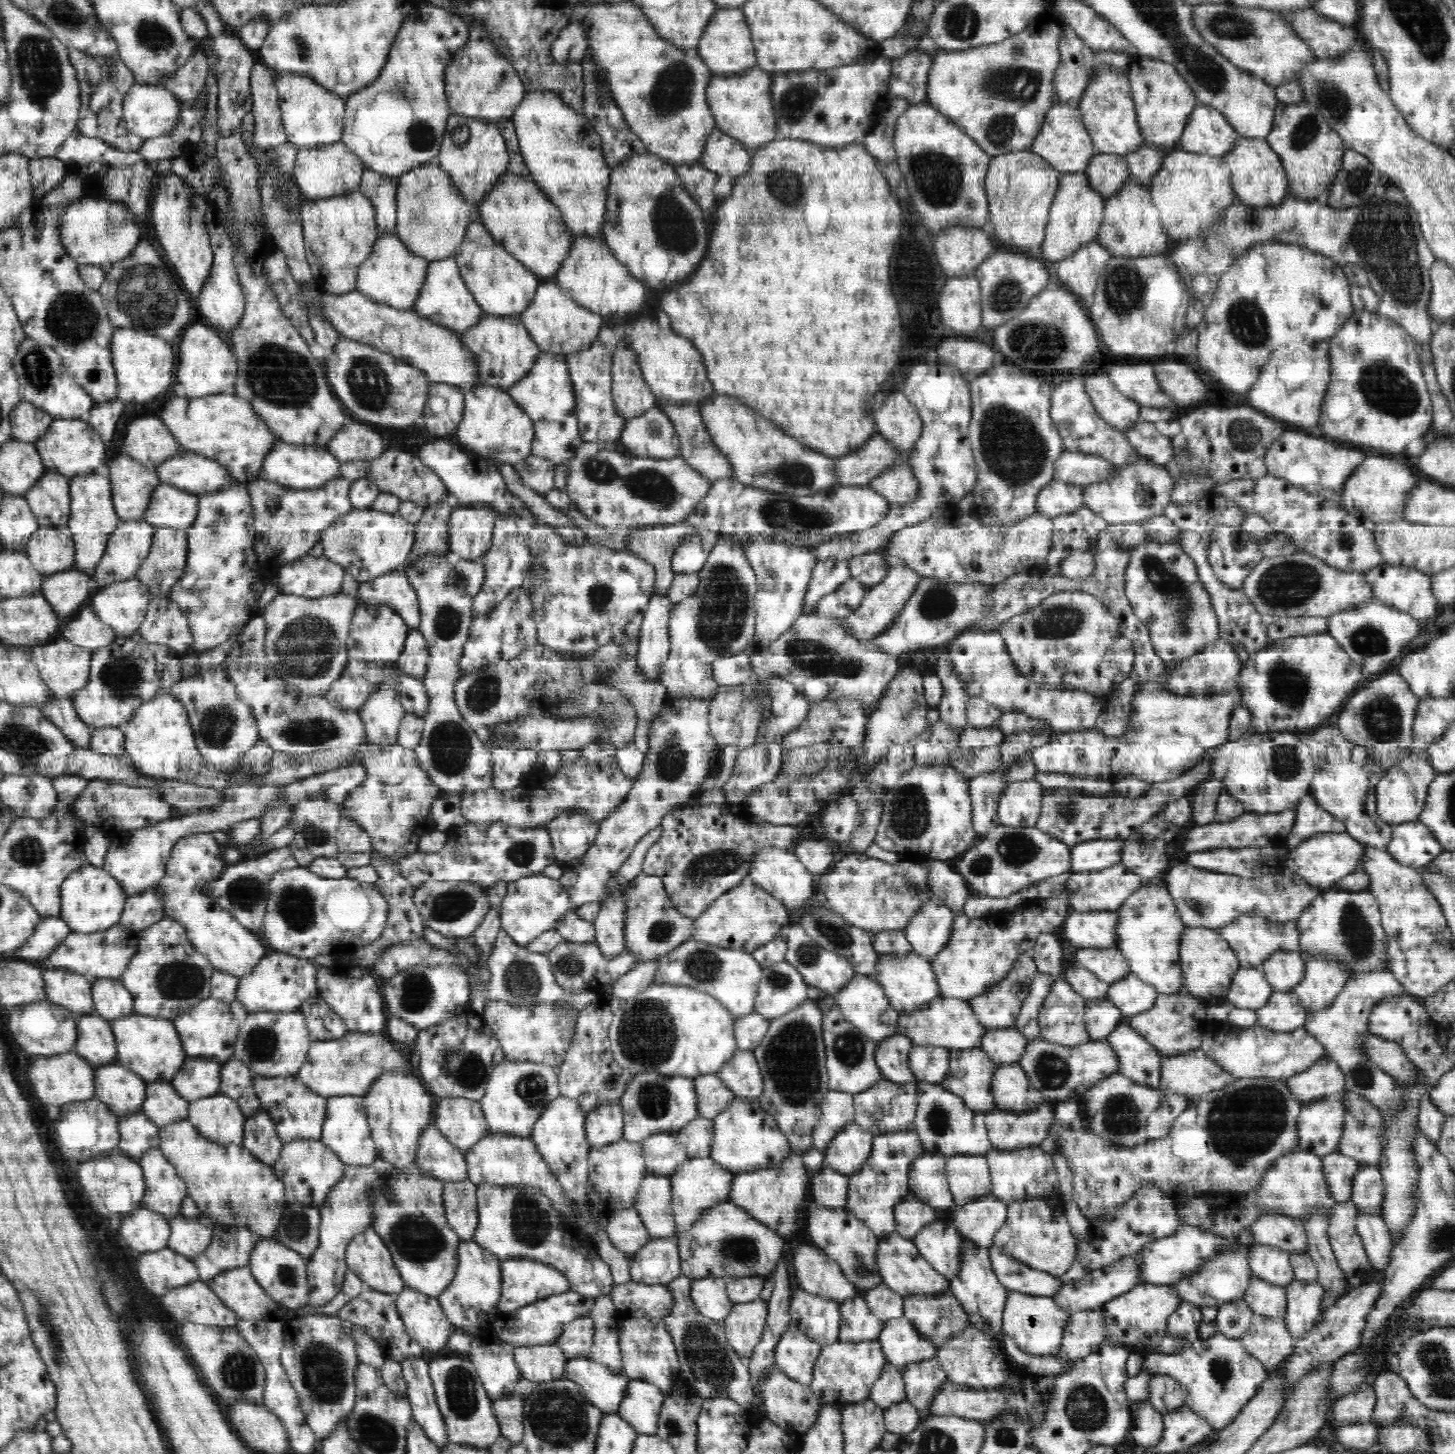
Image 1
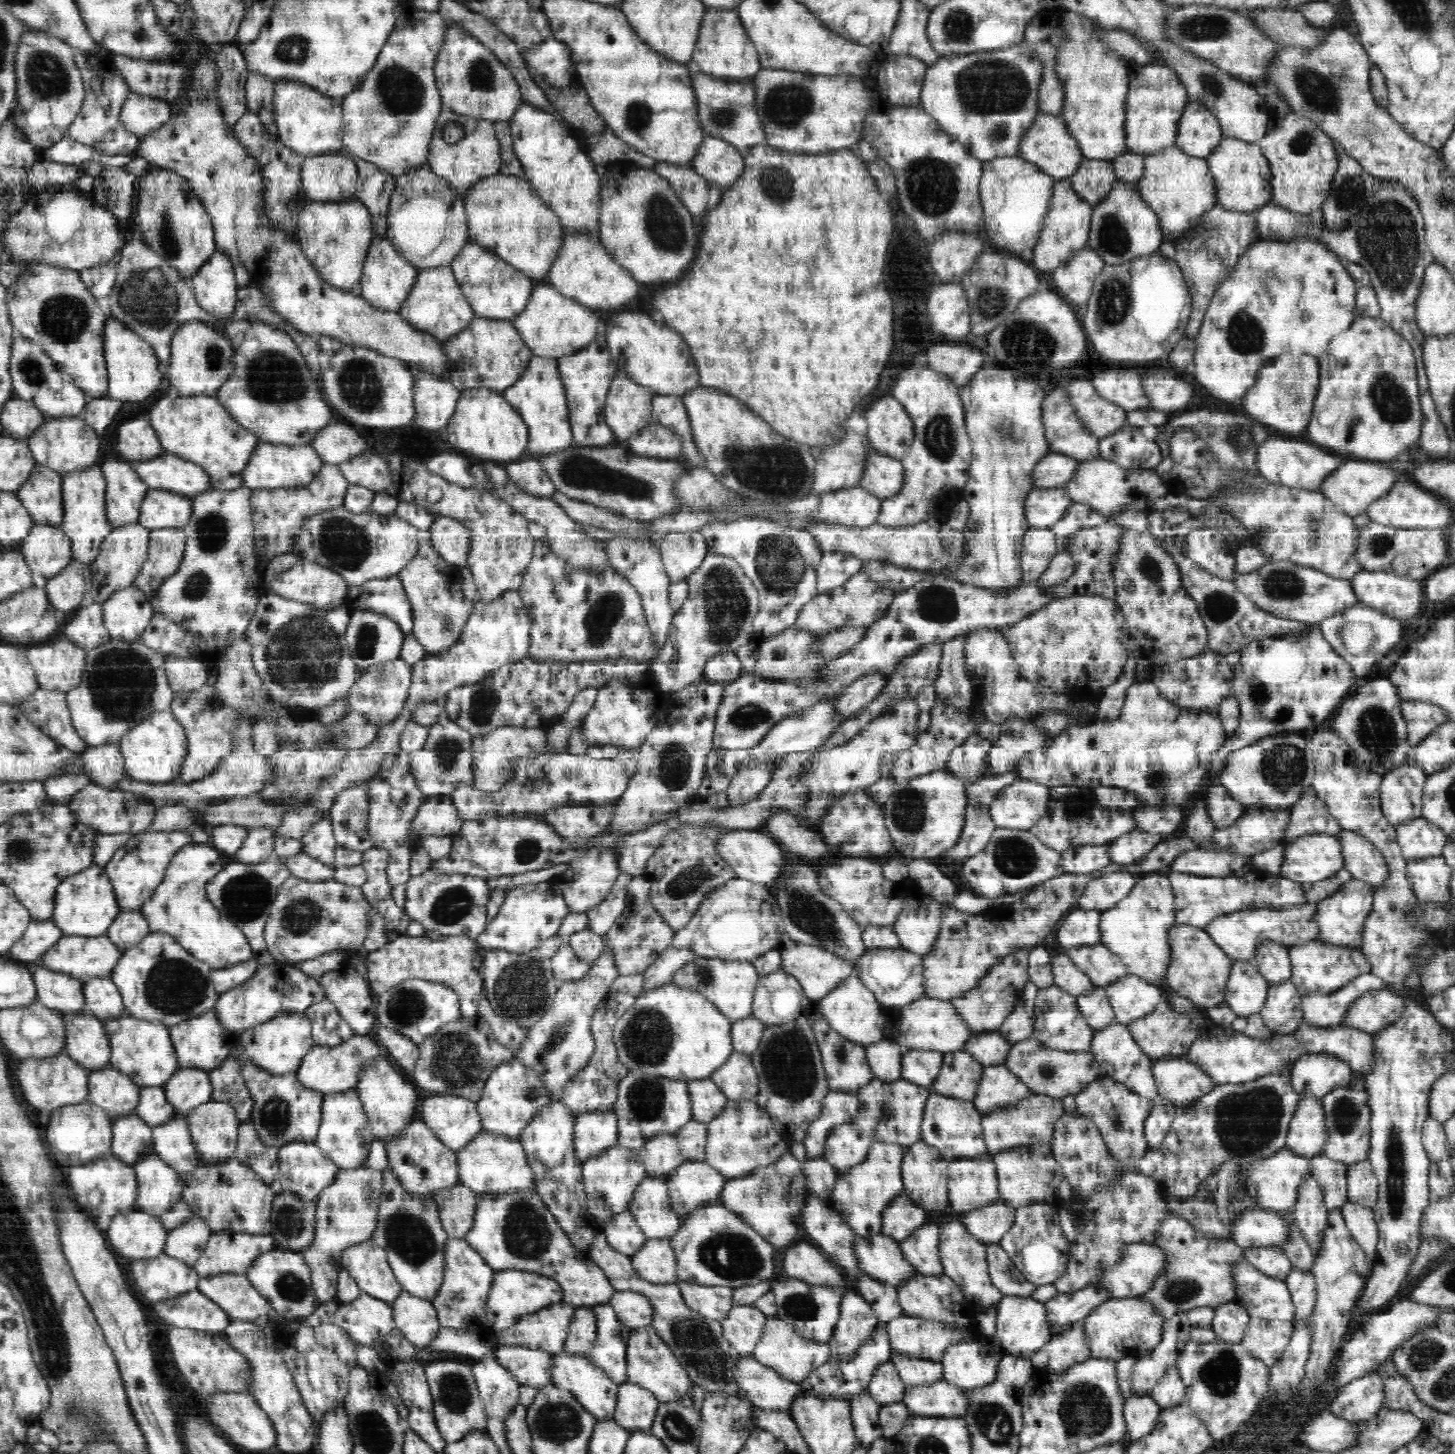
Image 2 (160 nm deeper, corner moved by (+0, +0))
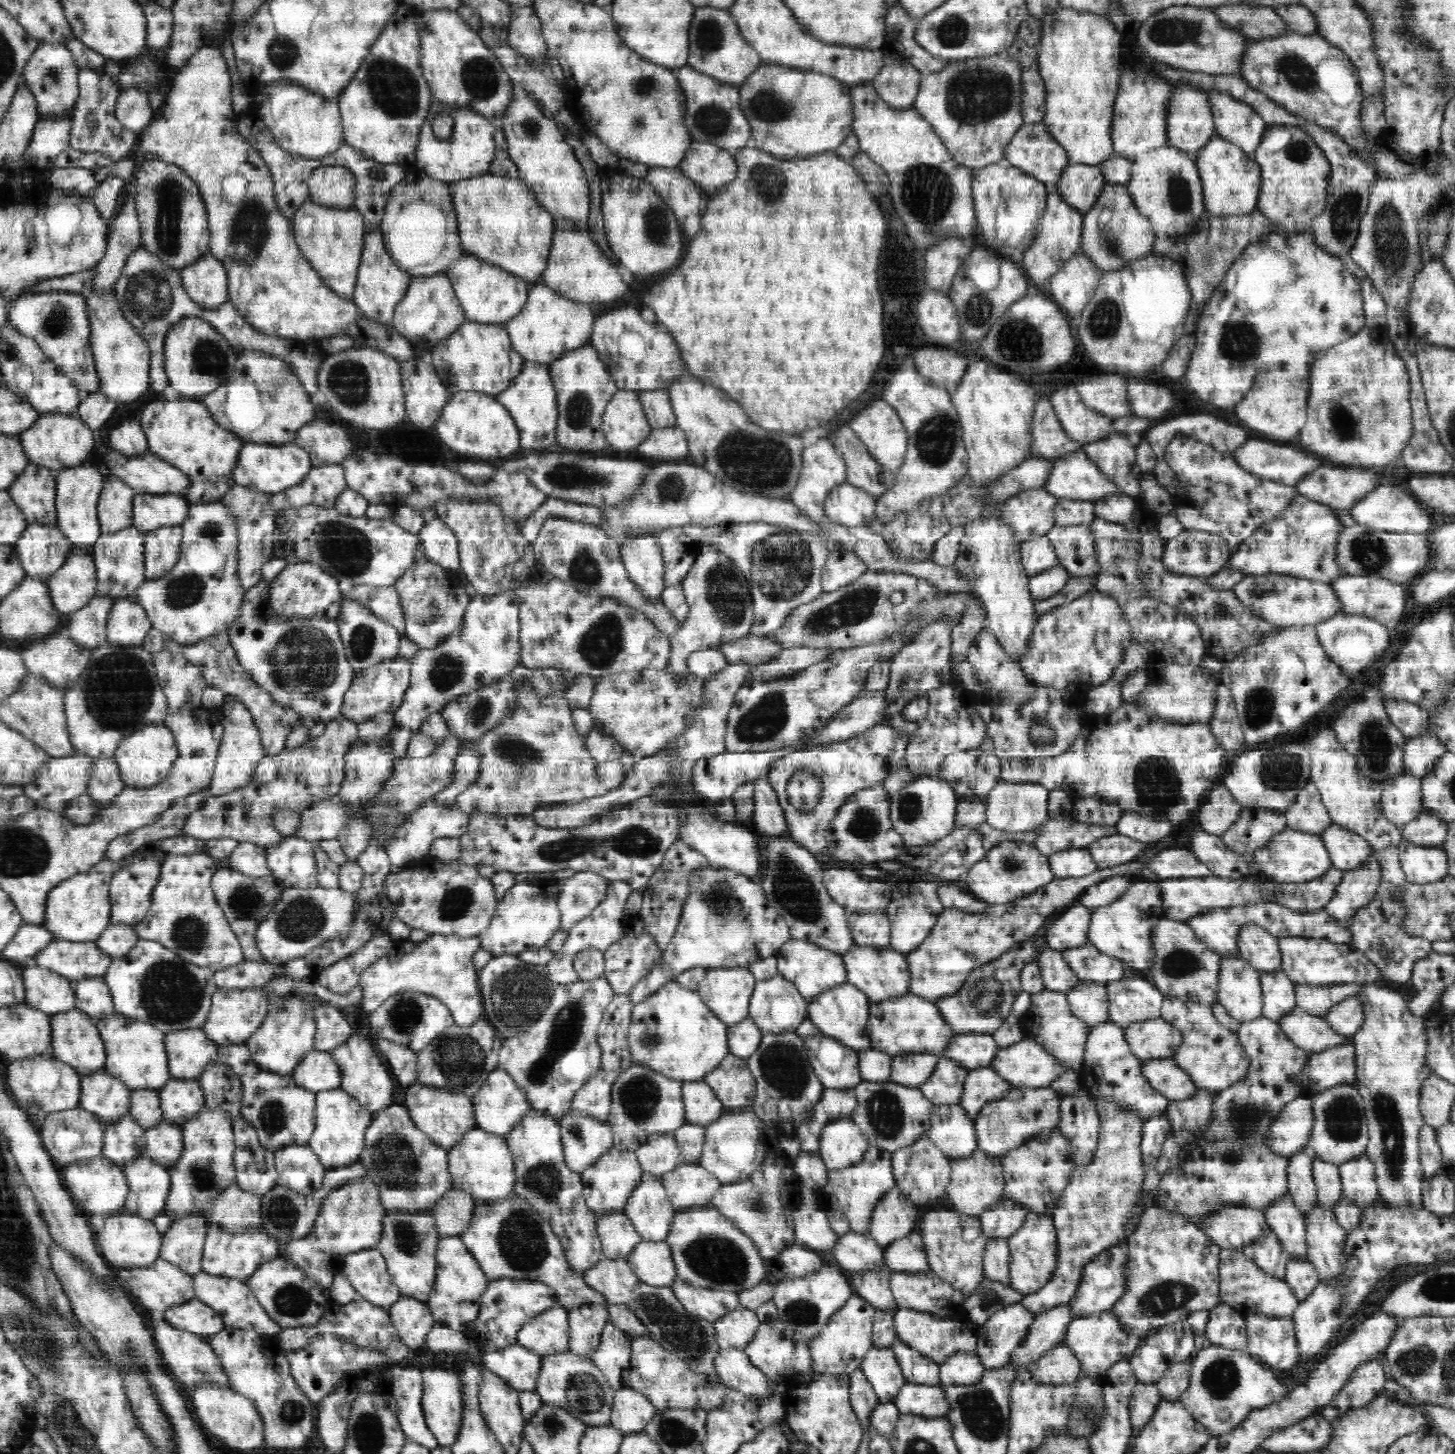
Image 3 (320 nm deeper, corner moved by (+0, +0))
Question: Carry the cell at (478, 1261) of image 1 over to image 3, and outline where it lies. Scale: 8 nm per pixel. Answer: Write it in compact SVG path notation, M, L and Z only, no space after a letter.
M459 1235L441 1237L436 1260L436 1282L426 1300L436 1324L463 1333L474 1331L472 1324L478 1318L480 1299L489 1284L486 1275Z

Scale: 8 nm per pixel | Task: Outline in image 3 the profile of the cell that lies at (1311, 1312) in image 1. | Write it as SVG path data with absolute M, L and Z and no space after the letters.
M1291 1258L1286 1265L1283 1279L1294 1291L1299 1301L1303 1301L1318 1287L1319 1275L1316 1267L1308 1260Z

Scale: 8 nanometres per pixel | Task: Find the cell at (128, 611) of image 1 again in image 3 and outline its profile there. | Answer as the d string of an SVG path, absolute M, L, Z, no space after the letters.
M133 597L115 599L107 622L107 642L142 647L152 628L146 611Z

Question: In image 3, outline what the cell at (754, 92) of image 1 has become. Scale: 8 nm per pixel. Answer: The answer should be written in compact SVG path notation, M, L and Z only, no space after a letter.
M688 65L676 67L673 72L682 89L683 100L686 101L683 124L693 141L716 144L733 153L751 144L751 126L740 109L740 93L737 86L724 84Z

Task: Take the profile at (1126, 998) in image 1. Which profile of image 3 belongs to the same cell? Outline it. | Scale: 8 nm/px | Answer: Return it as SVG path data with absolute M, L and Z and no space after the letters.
M1146 976L1110 981L1105 987L1111 1022L1126 1028L1130 1023L1161 1018L1166 997Z

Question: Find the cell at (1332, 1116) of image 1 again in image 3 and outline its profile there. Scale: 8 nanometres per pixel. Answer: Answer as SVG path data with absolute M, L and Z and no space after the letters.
M1299 1096L1285 1104L1277 1119L1268 1127L1265 1146L1285 1157L1302 1151L1310 1140L1313 1122L1311 1098Z

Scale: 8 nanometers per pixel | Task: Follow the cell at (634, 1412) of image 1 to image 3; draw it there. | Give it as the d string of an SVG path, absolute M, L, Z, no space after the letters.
M626 1386L615 1392L610 1425L625 1435L639 1433L644 1431L657 1411L647 1396Z

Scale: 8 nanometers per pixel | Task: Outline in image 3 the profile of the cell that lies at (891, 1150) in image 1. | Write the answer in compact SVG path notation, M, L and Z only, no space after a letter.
M870 1147L864 1158L854 1166L829 1170L827 1183L818 1191L823 1199L822 1207L829 1217L830 1226L838 1235L865 1233L869 1230L870 1217L879 1200L897 1184L892 1172L892 1153Z

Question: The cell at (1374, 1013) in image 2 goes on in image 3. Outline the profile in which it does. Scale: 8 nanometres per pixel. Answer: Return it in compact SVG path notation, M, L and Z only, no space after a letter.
M1354 995L1344 1002L1336 1004L1334 1008L1330 1008L1330 1012L1323 1018L1334 1032L1346 1037L1356 1034L1362 1028L1362 1024L1366 1022L1362 1002L1358 996Z

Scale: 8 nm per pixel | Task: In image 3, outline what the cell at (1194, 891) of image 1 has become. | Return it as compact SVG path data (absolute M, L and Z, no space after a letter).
M1210 875L1200 878L1166 879L1159 881L1161 888L1162 908L1164 916L1169 919L1186 922L1189 918L1201 915L1211 908L1228 908L1242 906L1250 903L1276 902L1271 894L1261 890L1259 882L1253 882L1249 878L1222 878Z

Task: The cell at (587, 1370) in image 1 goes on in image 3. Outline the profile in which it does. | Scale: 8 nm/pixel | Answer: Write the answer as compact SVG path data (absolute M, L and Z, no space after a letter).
M569 1350L543 1356L535 1391L541 1396L543 1404L563 1408L590 1427L610 1425L616 1390L608 1384L602 1371L590 1358L578 1356Z

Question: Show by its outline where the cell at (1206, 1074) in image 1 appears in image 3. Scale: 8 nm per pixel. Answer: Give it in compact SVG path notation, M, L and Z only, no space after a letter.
M1172 1057L1144 1061L1142 1077L1170 1101L1190 1098L1200 1089L1194 1085L1190 1075L1178 1068Z

